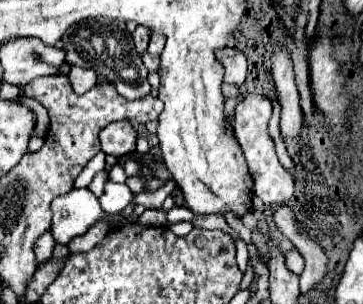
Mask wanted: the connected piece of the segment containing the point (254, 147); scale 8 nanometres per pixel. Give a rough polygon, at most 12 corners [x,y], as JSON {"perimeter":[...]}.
{"perimeter":[[247,95],[233,115],[233,133],[265,205],[293,197],[267,133],[271,101]]}

